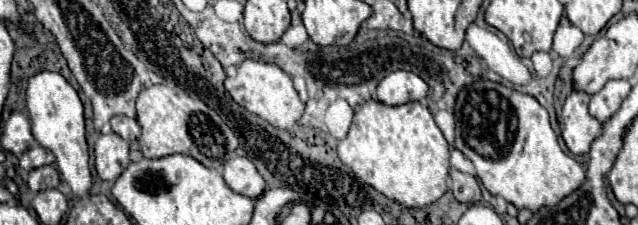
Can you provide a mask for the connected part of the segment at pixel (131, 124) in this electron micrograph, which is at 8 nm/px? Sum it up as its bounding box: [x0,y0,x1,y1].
[110,116,140,142]

